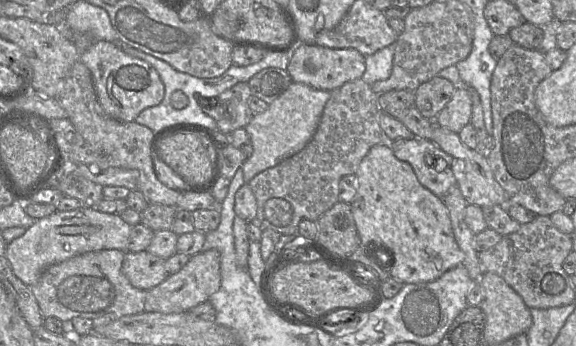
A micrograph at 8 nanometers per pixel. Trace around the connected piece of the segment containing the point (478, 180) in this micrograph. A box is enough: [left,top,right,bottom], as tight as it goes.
[430,124,509,207]

